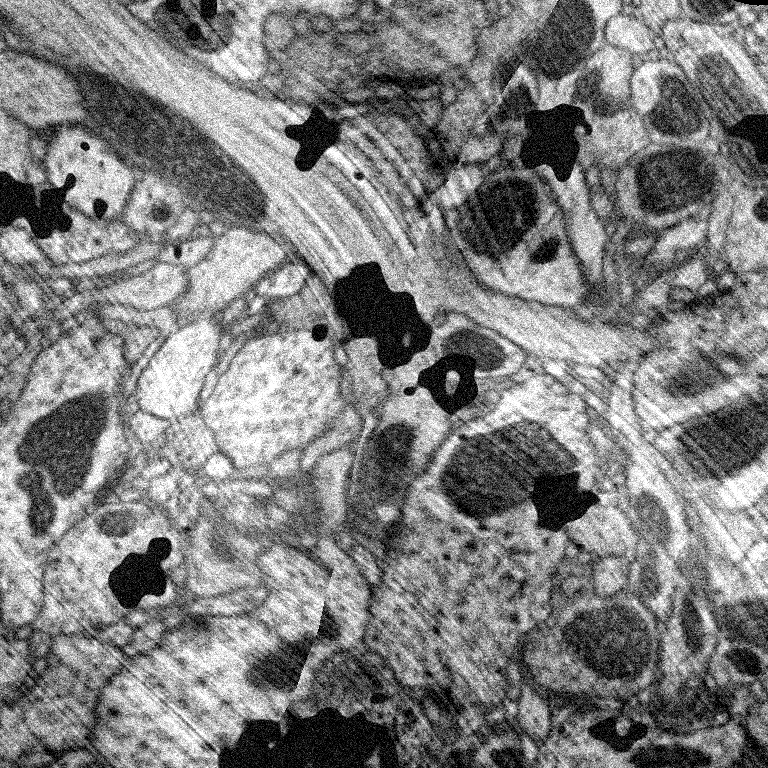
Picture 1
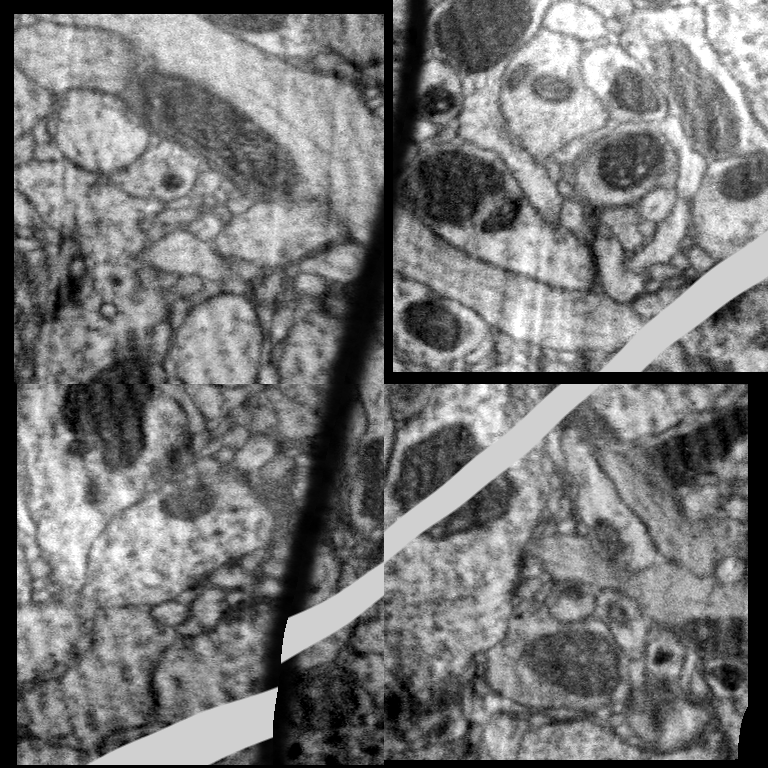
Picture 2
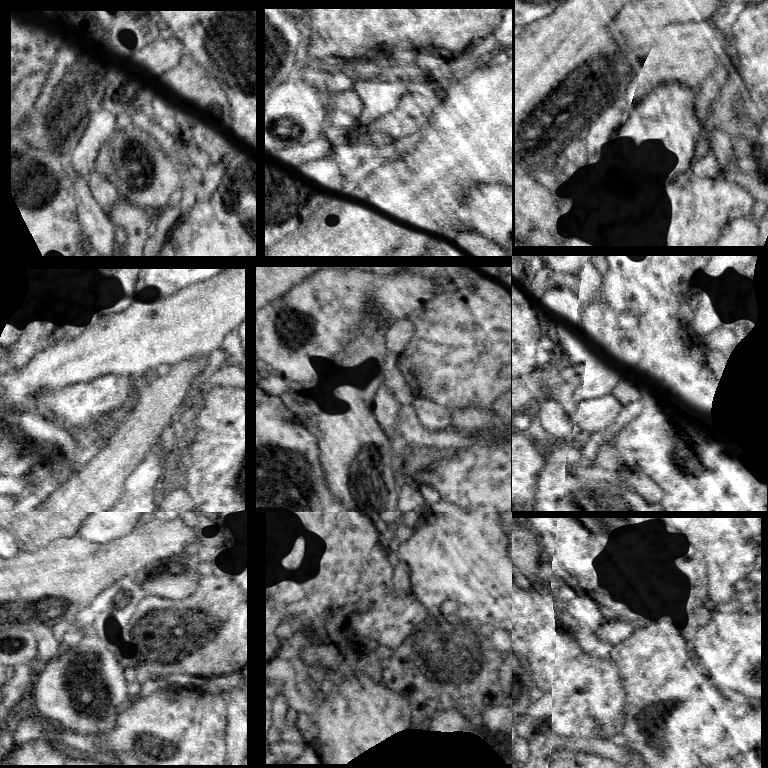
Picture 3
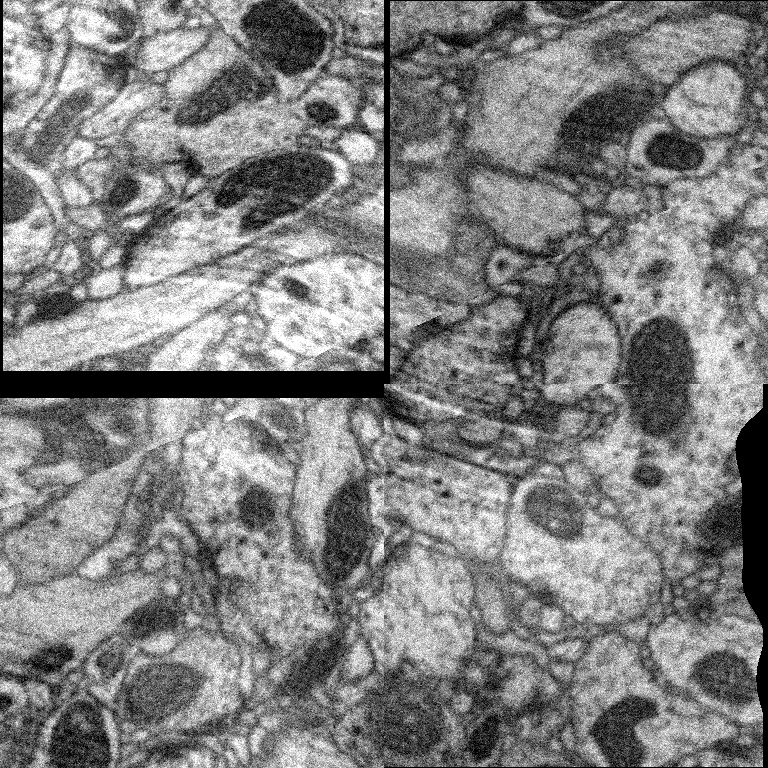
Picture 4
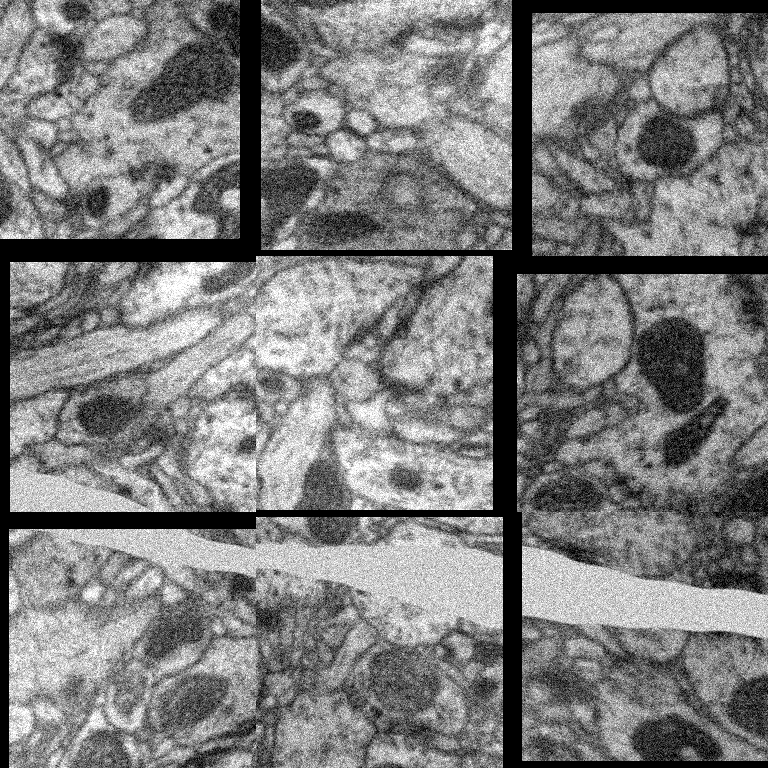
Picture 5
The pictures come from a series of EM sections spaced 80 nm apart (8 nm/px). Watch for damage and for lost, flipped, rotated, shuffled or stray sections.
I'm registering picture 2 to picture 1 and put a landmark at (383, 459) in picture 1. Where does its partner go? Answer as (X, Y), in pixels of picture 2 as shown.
(376, 471)

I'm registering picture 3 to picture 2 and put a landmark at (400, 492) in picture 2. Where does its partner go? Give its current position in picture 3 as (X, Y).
(324, 494)

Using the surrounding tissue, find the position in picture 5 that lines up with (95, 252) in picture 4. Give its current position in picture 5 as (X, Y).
(107, 279)

